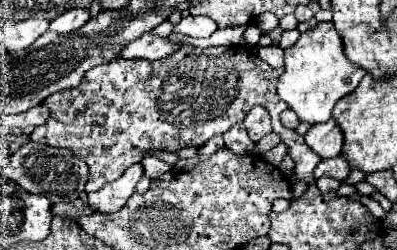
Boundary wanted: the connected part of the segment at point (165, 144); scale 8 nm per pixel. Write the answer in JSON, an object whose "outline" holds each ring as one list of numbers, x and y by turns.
{"outline":[[185,44,179,52,165,60,113,60,111,64,103,64,99,68,91,68,87,76,83,78,83,84,79,88,71,88,67,92,57,92,55,96,49,96,43,104,51,110,49,120,43,126,37,126,31,134,33,142,43,142,47,146,63,146,69,148,75,156,87,162,89,180,85,184,87,192,99,190,103,184,113,182,119,178,129,166,141,162,147,150,167,150,177,152,187,146,203,146,209,138,217,134,225,134,231,126,245,120,245,114,253,106,263,106,273,120,273,130,281,136,283,144,289,148,291,158,295,160,295,176,299,180,307,180,309,184,315,182,313,170,321,162,311,148,305,146,303,136,299,136,295,130,285,130,281,126,279,114,287,110,287,104,283,104,275,92,277,80,279,80,281,68,271,68,261,58,253,56,243,46,217,46,217,48,195,48]]}

